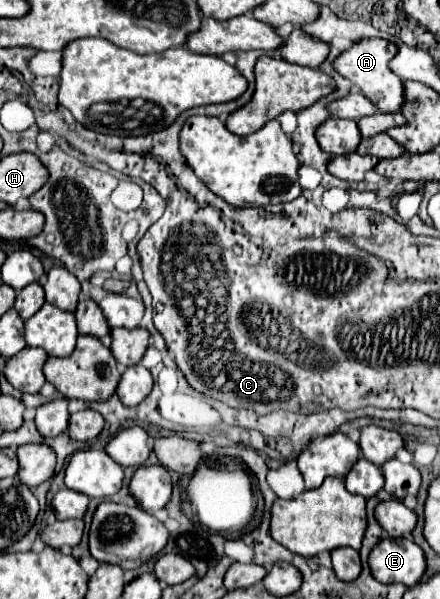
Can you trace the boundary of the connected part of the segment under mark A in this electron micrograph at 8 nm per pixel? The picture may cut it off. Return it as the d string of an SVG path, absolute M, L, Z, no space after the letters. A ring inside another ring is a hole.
M358 39L356 43L352 43L352 47L344 49L336 59L334 59L334 69L346 77L348 81L352 81L360 93L364 93L364 97L368 97L380 111L384 113L394 113L400 109L400 101L402 101L402 79L396 77L390 69L388 69L388 61L396 55L396 45L392 41L386 39Z

